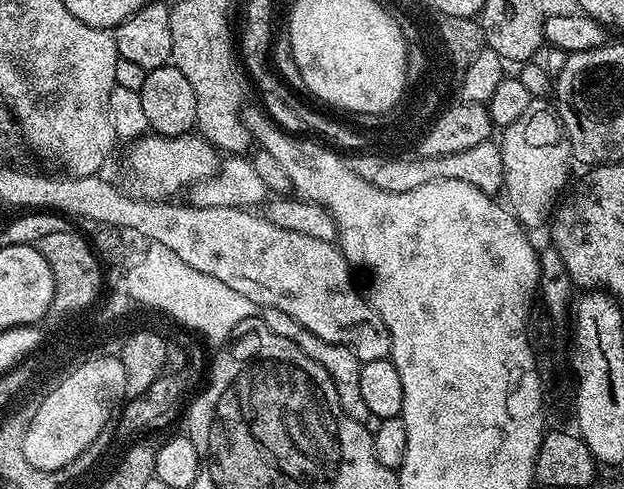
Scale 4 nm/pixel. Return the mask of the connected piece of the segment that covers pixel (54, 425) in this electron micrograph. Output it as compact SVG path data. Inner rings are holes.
M116 354L85 358L67 374L61 375L57 383L43 393L43 400L30 418L29 428L25 430L24 450L30 466L37 467L40 471L58 471L60 467L73 462L83 451L91 449L97 443L102 430L109 427L118 405L125 399L125 390L126 373L119 355Z

